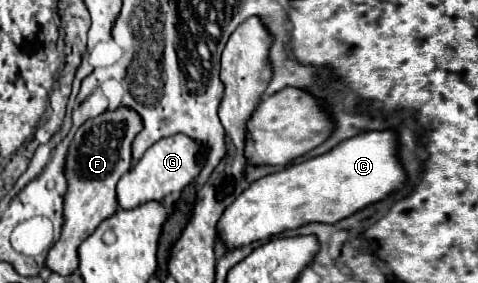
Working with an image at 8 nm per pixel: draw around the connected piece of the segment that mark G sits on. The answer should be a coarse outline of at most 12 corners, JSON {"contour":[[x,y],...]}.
{"contour":[[183,134],[153,144],[117,182],[117,204],[179,196],[201,170]]}

